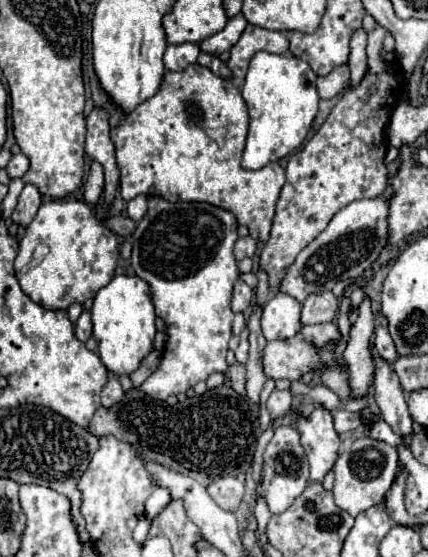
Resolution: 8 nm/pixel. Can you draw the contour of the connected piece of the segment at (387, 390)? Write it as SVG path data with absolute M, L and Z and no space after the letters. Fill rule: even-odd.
M380 355L376 359L376 377L374 377L374 399L382 411L382 419L392 427L394 433L406 437L412 435L412 419L406 405L406 395L400 387L396 373L390 363L386 363Z

